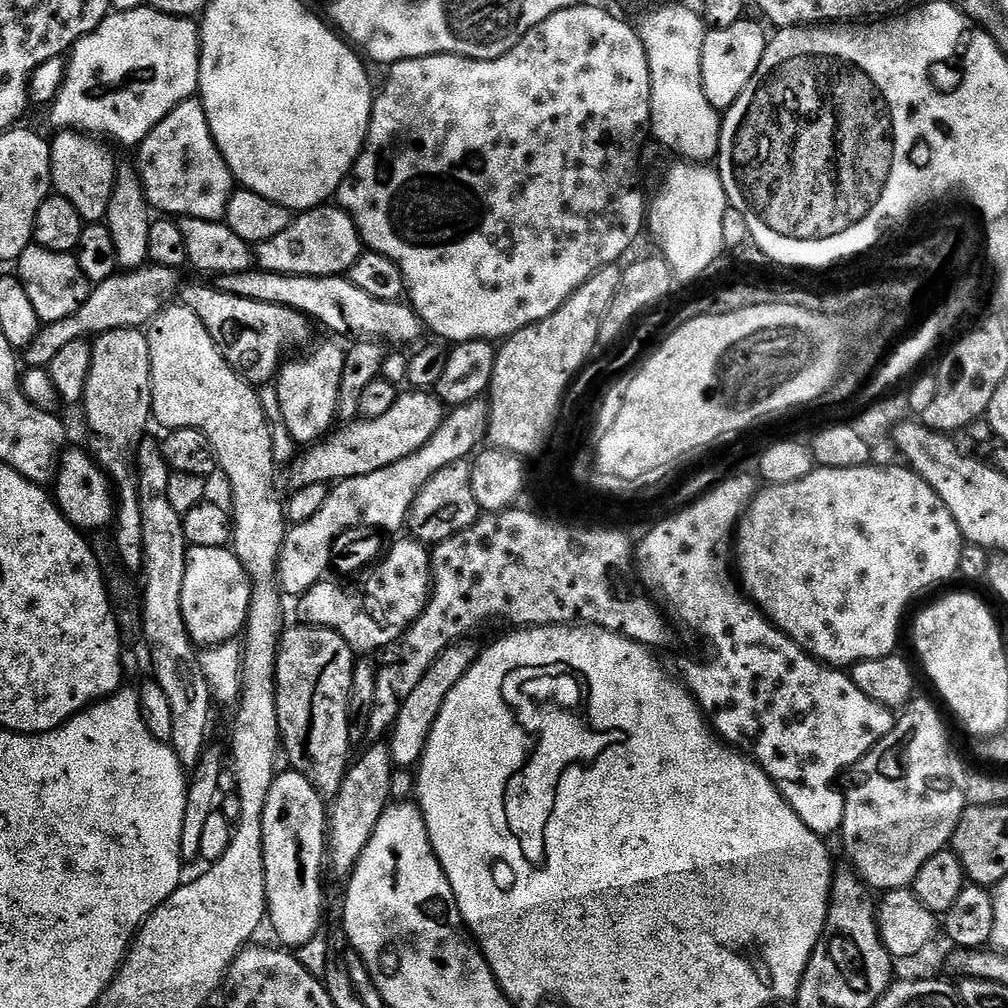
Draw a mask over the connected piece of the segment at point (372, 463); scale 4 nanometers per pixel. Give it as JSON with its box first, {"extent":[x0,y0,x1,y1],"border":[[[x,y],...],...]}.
{"extent":[285,390,446,491],"border":[[[416,390],[410,395],[411,398],[399,397],[386,416],[376,421],[379,432],[374,436],[374,448],[354,449],[352,462],[347,462],[347,444],[342,442],[340,435],[334,433],[301,451],[285,471],[289,491],[303,491],[305,488],[322,486],[324,482],[334,484],[350,477],[374,473],[420,450],[440,429],[446,415],[446,408],[443,401],[433,393]]]}

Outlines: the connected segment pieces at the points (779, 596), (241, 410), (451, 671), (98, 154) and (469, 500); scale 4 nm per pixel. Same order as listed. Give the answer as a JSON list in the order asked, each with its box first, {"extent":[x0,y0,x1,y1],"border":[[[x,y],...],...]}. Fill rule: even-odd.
[{"extent":[740,466,966,670],"border":[[[907,466],[901,468],[826,468],[819,467],[811,475],[798,483],[784,486],[767,487],[766,494],[755,501],[740,536],[740,548],[744,551],[744,580],[748,583],[747,591],[751,599],[766,613],[769,620],[785,632],[790,639],[795,640],[805,652],[817,660],[841,670],[863,660],[873,660],[883,656],[893,655],[897,651],[896,639],[900,636],[900,619],[908,608],[908,603],[919,592],[940,584],[943,580],[954,577],[960,570],[960,552],[966,547],[966,541],[958,530],[958,522],[950,514],[950,510],[938,498],[938,494],[922,479],[917,472]]]},{"extent":[146,306,286,568],"border":[[[185,306],[172,307],[165,307],[156,315],[146,332],[150,346],[152,415],[155,423],[160,423],[164,430],[192,428],[195,432],[201,432],[210,442],[219,471],[228,475],[228,484],[232,487],[231,547],[240,544],[240,552],[248,556],[248,564],[252,564],[252,568],[260,568],[260,564],[264,564],[264,568],[272,568],[272,556],[280,556],[280,547],[284,545],[286,512],[281,502],[279,504],[272,500],[272,479],[276,476],[278,465],[272,449],[269,413],[264,413],[264,404],[260,401],[259,394],[239,376],[241,373],[229,364],[195,310]]]},{"extent":[386,646,469,769],"border":[[[456,646],[448,648],[444,651],[443,656],[436,661],[435,665],[424,673],[415,690],[415,695],[420,696],[420,705],[417,706],[416,712],[412,708],[405,707],[397,715],[390,729],[392,737],[387,737],[386,740],[391,763],[397,769],[411,769],[413,766],[419,765],[420,758],[424,754],[424,746],[428,741],[428,731],[432,728],[436,716],[440,713],[440,707],[443,706],[444,699],[450,694],[452,687],[468,673],[469,661],[467,659],[456,660],[460,656],[460,650]]]},{"extent":[52,130,117,224],"border":[[[71,130],[59,133],[52,146],[52,188],[66,197],[88,224],[99,224],[108,215],[112,188],[116,185],[117,165],[112,165],[108,152],[99,148],[97,141]]]},{"extent":[407,463,482,546],"border":[[[463,463],[438,470],[424,483],[408,511],[407,531],[412,531],[427,546],[441,544],[451,536],[467,533],[481,517],[482,509],[474,498],[472,474]]]}]

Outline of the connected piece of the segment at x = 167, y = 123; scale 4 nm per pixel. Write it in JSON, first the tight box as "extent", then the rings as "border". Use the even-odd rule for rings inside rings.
{"extent":[138,98,234,222],"border":[[[193,98],[182,102],[166,118],[162,118],[162,122],[158,122],[158,126],[154,126],[154,130],[150,130],[150,134],[139,144],[138,152],[140,152],[138,175],[140,183],[144,186],[144,197],[155,211],[156,208],[160,211],[157,213],[167,214],[172,218],[193,216],[196,220],[212,220],[211,222],[224,220],[228,199],[232,197],[234,191],[234,177],[223,154],[220,153],[219,146],[214,142],[204,106],[199,99]]]}

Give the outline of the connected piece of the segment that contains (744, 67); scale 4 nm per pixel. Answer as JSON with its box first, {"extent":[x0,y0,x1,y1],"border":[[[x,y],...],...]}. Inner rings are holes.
{"extent":[702,19,769,110],"border":[[[751,19],[739,20],[734,26],[725,28],[715,28],[709,31],[704,38],[704,49],[702,50],[702,86],[706,90],[706,98],[710,106],[718,110],[727,110],[734,106],[734,102],[746,90],[749,82],[756,77],[756,71],[760,68],[760,63],[764,57],[764,52],[768,48],[769,37],[764,36],[764,32],[756,24],[751,24]]]}

